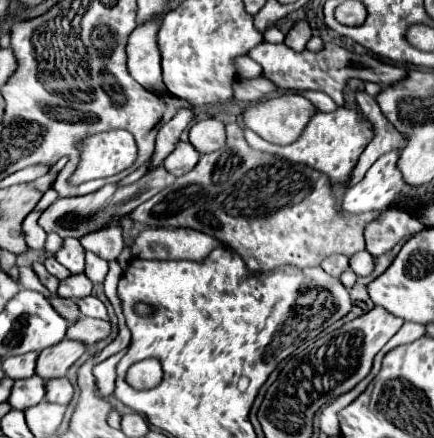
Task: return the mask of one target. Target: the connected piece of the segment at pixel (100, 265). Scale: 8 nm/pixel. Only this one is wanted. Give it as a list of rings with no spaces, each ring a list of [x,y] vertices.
[[[85,252],[84,274],[86,274],[94,284],[104,282],[106,272],[108,272],[108,262],[106,262],[106,260],[98,258],[98,256],[92,254],[92,252]]]

